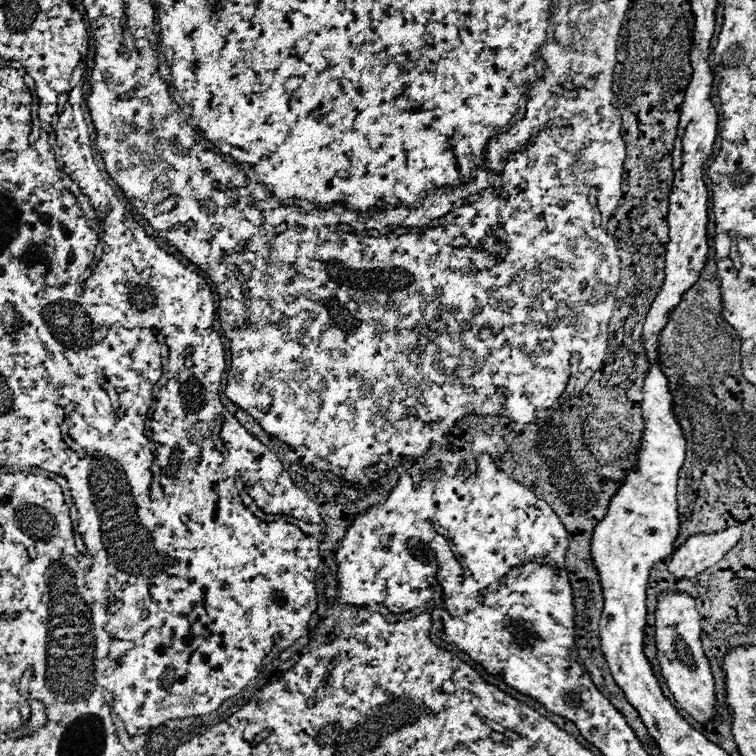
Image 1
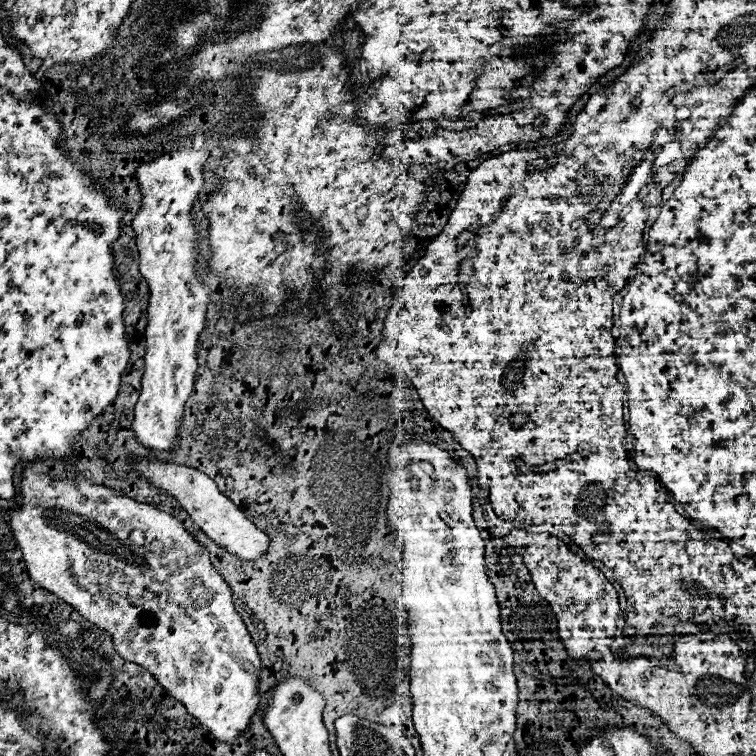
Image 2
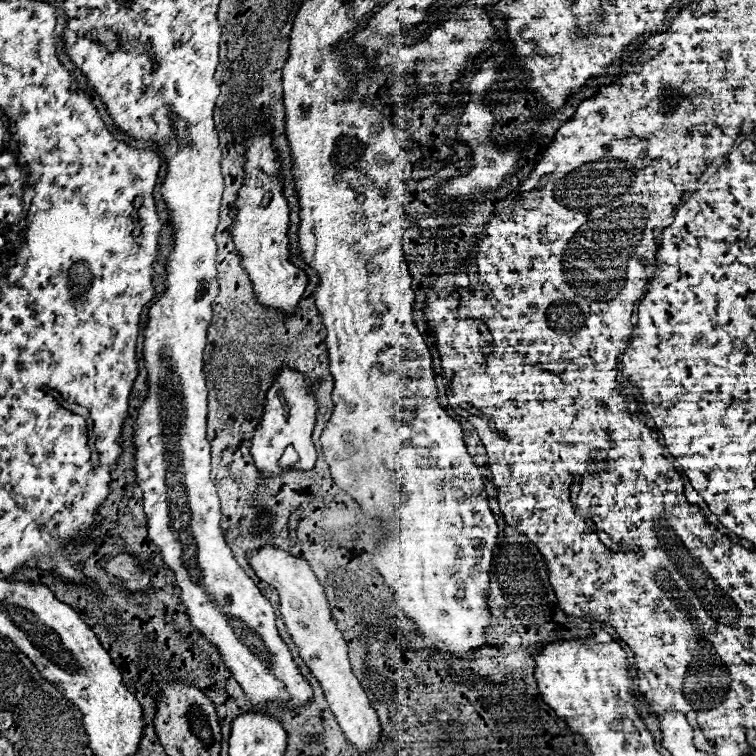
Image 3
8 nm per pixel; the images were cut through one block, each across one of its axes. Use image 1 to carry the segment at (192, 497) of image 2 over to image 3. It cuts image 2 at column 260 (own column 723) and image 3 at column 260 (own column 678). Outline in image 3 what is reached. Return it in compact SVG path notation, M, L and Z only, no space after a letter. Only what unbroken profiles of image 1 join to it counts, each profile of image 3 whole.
M264 544L256 550L250 550L246 552L246 556L248 556L252 570L260 576L260 580L268 582L270 586L278 590L280 612L284 616L284 624L294 644L298 646L300 658L306 662L306 666L312 670L312 674L318 678L320 686L324 688L330 710L334 712L346 740L356 748L358 754L376 750L380 746L380 736L382 736L378 714L370 706L370 700L366 692L362 690L362 686L358 684L358 678L352 674L346 644L342 640L340 630L336 628L332 620L328 602L324 598L324 588L316 580L308 562L272 544Z

